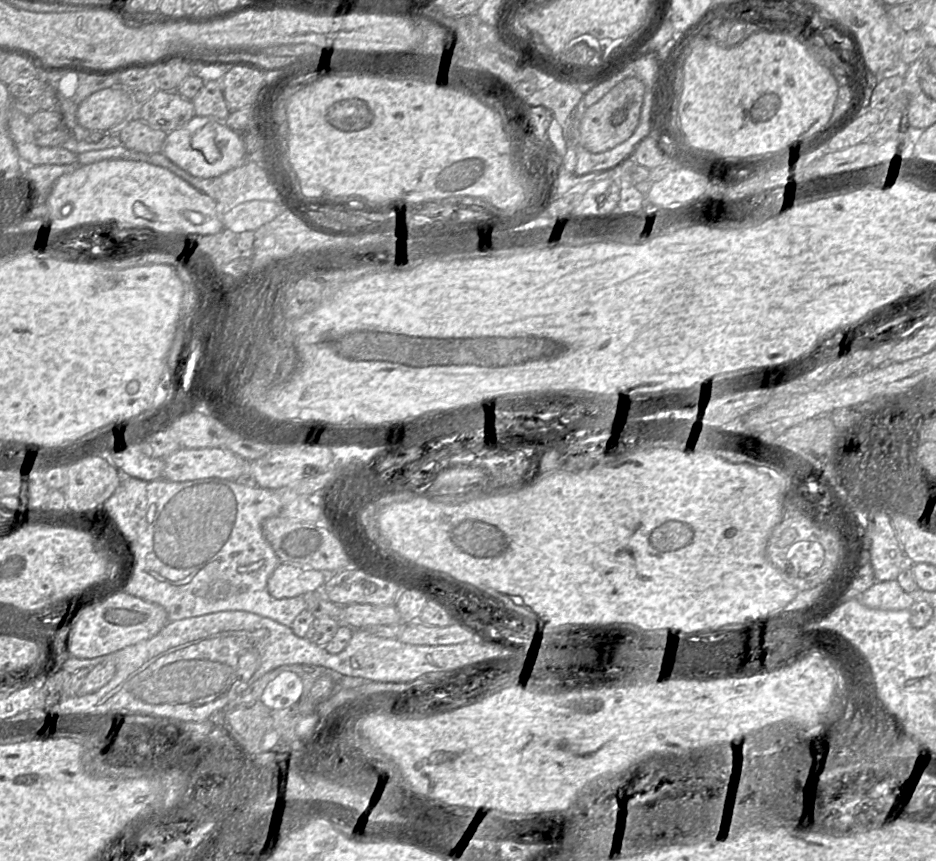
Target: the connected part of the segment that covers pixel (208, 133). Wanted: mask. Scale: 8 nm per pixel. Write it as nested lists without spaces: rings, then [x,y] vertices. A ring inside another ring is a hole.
[[[194,116],[182,127],[167,134],[160,153],[179,168],[199,178],[218,177],[245,163],[242,135],[225,124],[225,120]]]

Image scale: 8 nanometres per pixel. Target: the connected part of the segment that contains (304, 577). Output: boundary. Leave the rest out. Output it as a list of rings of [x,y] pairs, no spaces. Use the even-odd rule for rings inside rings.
[[[281,562],[270,575],[267,587],[271,596],[284,599],[322,589],[324,584],[322,571]]]

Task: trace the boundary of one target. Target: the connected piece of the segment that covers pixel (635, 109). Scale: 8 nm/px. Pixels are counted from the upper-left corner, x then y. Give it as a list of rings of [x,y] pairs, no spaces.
[[[626,78],[608,91],[598,102],[586,108],[580,123],[581,145],[591,153],[610,150],[629,139],[640,122],[645,86],[637,78]]]

